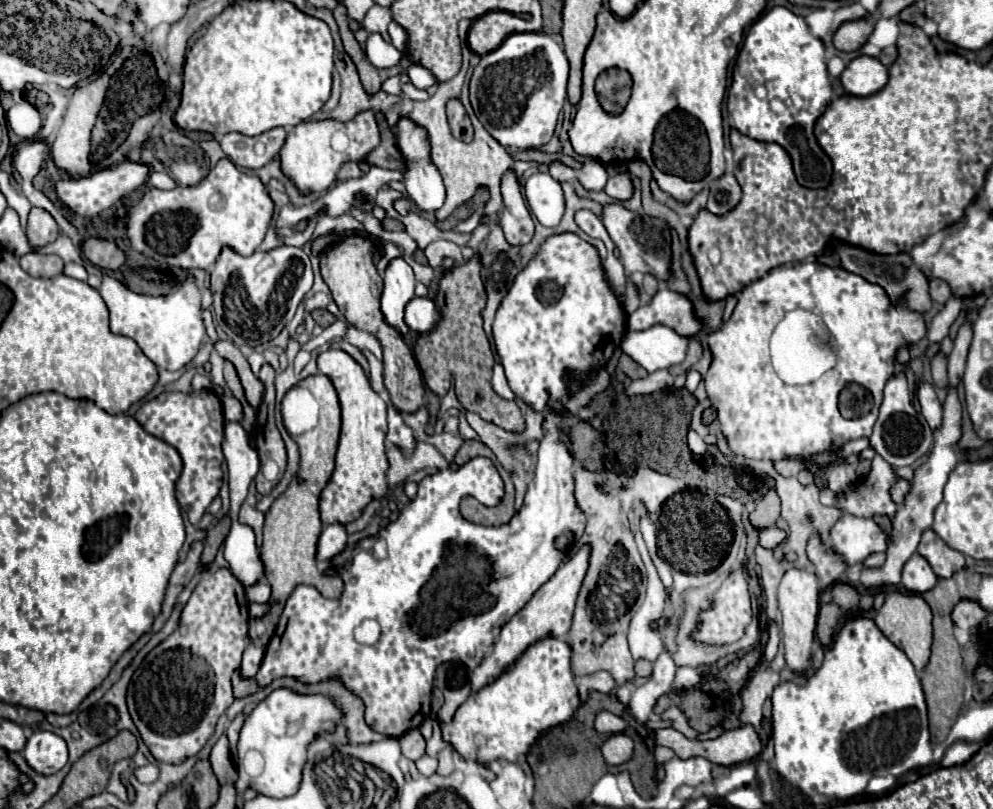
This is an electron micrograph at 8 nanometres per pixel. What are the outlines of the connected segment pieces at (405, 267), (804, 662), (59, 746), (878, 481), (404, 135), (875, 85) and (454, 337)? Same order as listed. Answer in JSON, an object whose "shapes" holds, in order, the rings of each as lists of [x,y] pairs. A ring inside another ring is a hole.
{"shapes":[[[[393,258],[383,274],[381,310],[385,314],[385,320],[401,334],[409,332],[403,320],[403,310],[413,296],[415,296],[415,276],[411,266],[403,258]]],[[[791,568],[785,572],[779,584],[779,610],[783,614],[783,644],[785,644],[785,660],[787,666],[795,672],[805,672],[809,666],[811,644],[815,638],[815,622],[819,612],[819,578],[805,568]]],[[[35,730],[27,738],[23,756],[33,770],[49,776],[67,764],[67,744],[61,736],[53,732]]],[[[877,454],[869,474],[857,480],[851,490],[837,496],[837,508],[853,516],[871,518],[875,514],[885,514],[893,518],[897,504],[891,500],[891,488],[897,480],[895,468]]],[[[401,116],[393,128],[395,132],[395,140],[397,140],[397,148],[401,152],[403,164],[405,164],[405,172],[403,172],[403,184],[407,188],[409,198],[415,202],[415,206],[419,210],[425,212],[435,212],[437,208],[441,208],[441,204],[445,202],[445,186],[441,180],[441,174],[437,170],[437,166],[431,160],[431,148],[429,148],[429,138],[427,138],[427,130],[421,128],[415,120]]],[[[857,56],[841,74],[841,82],[847,94],[869,96],[879,92],[887,84],[887,66],[873,56]]],[[[475,254],[463,266],[453,266],[439,280],[435,304],[441,310],[441,320],[435,330],[423,334],[417,342],[417,356],[423,364],[433,362],[435,350],[445,350],[447,368],[455,378],[455,392],[461,406],[469,412],[477,412],[483,420],[495,422],[505,430],[523,430],[523,416],[513,400],[501,400],[491,388],[491,370],[495,364],[489,340],[483,332],[481,312],[487,304],[487,292],[479,276],[479,256]]]]}

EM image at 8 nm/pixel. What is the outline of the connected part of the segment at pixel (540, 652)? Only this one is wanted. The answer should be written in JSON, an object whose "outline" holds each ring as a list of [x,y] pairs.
{"outline":[[[547,636],[531,644],[515,662],[511,668],[507,668],[497,680],[491,684],[483,686],[481,690],[473,692],[455,712],[455,718],[451,724],[442,722],[438,716],[432,715],[433,722],[441,722],[443,738],[457,748],[457,752],[463,758],[469,760],[479,760],[483,764],[489,764],[491,760],[505,758],[509,762],[515,762],[519,756],[527,754],[533,742],[551,726],[567,722],[573,718],[575,710],[579,708],[579,694],[577,686],[573,682],[573,672],[571,672],[571,646],[559,638]]]}

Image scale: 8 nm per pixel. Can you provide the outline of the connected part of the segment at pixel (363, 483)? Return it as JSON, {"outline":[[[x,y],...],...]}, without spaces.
{"outline":[[[327,350],[319,354],[317,366],[327,374],[339,394],[341,402],[341,438],[335,458],[335,470],[331,480],[321,492],[321,522],[323,524],[349,524],[357,520],[363,508],[377,498],[387,494],[385,472],[389,468],[385,456],[385,434],[387,434],[387,404],[371,390],[369,380],[361,366],[343,350]]]}

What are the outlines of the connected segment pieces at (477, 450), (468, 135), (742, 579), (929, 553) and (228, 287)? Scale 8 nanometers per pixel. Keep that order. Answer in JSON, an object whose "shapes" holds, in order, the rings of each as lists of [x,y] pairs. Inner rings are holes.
{"shapes":[[[[465,442],[455,456],[455,464],[467,464],[471,458],[477,458],[477,456],[485,456],[497,464],[495,454],[483,442]]],[[[449,100],[447,116],[449,116],[451,134],[461,142],[471,142],[473,140],[473,126],[471,126],[471,120],[465,114],[465,108],[459,100]]],[[[745,566],[731,572],[721,588],[713,594],[713,604],[705,610],[701,610],[699,614],[699,626],[697,630],[691,634],[691,640],[705,644],[705,646],[725,646],[731,644],[735,640],[739,640],[745,634],[745,628],[751,622],[751,594],[749,594],[749,586],[747,586],[747,570]]],[[[931,528],[923,532],[917,552],[927,558],[927,562],[939,578],[951,578],[965,566],[965,556],[959,550],[949,548]]],[[[277,246],[269,252],[255,250],[251,256],[241,256],[231,248],[223,248],[213,272],[211,272],[211,292],[213,292],[213,312],[221,330],[237,346],[261,346],[279,336],[283,326],[291,322],[297,306],[313,286],[313,270],[309,256],[295,246]]]]}

